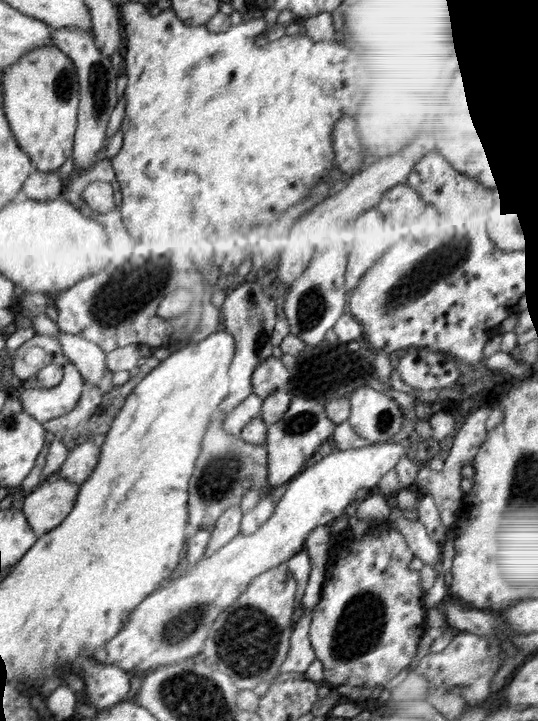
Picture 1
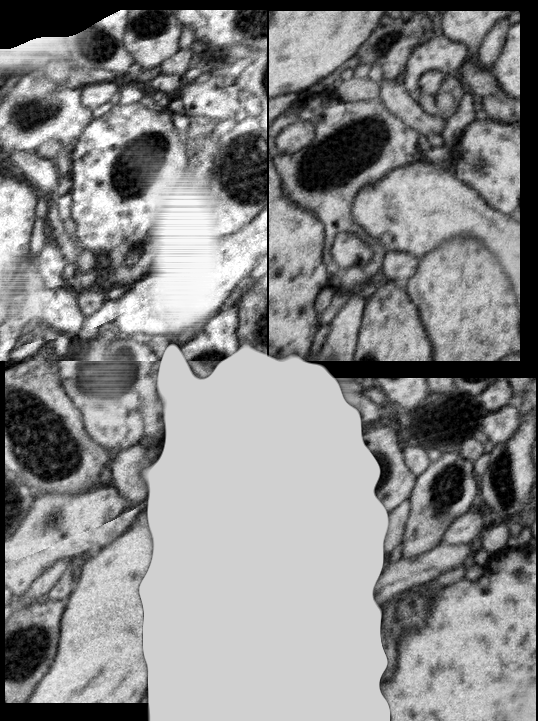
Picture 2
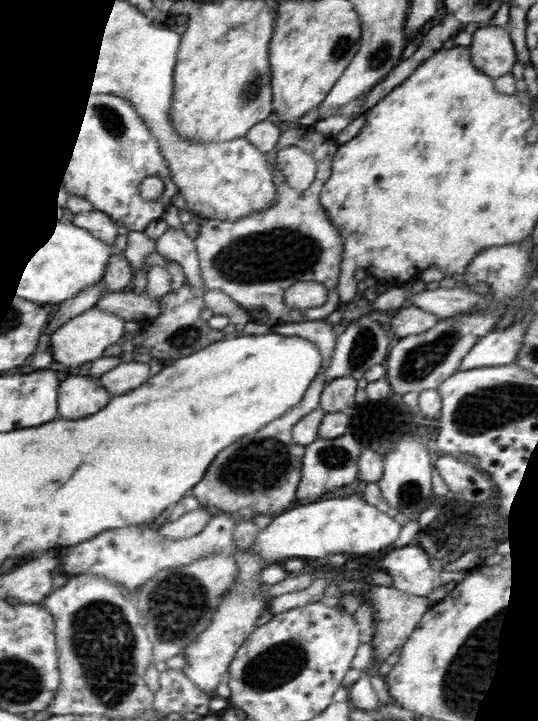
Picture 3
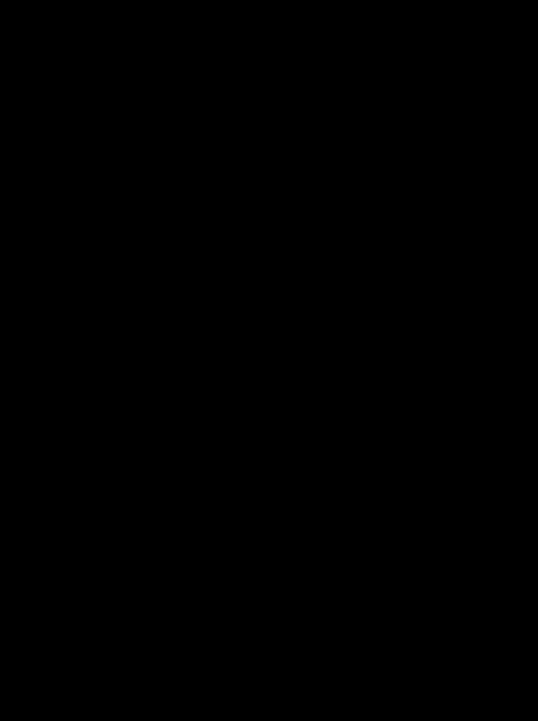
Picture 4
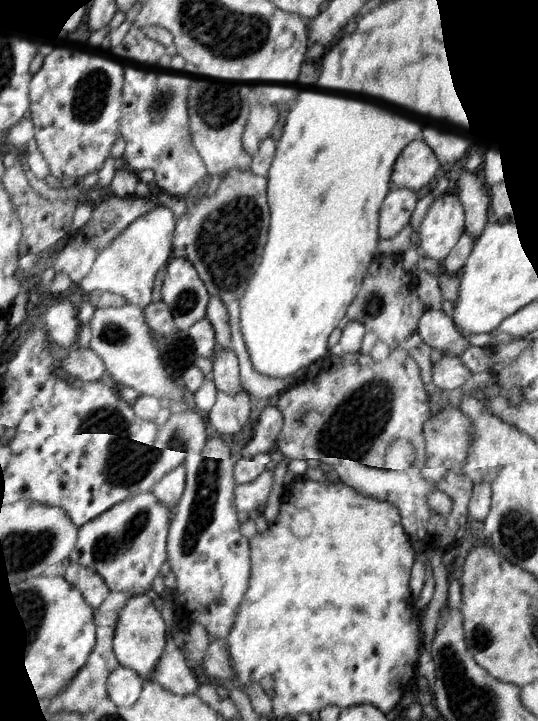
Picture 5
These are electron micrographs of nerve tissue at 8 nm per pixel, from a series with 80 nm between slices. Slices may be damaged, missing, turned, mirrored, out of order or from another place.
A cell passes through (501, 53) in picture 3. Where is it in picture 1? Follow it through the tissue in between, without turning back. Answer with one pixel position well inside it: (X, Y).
(192, 0)

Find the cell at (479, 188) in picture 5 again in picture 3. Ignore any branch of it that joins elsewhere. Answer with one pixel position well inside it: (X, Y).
(87, 298)

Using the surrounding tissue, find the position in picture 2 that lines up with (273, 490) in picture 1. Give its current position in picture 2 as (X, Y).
(239, 300)

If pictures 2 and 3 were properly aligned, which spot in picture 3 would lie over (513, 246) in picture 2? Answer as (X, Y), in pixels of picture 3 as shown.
(154, 100)

